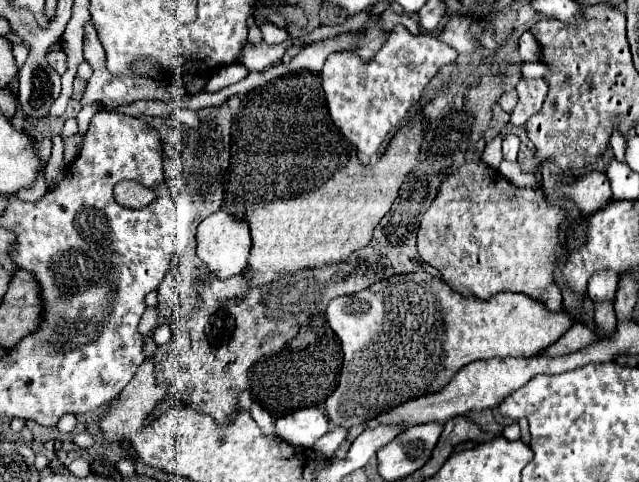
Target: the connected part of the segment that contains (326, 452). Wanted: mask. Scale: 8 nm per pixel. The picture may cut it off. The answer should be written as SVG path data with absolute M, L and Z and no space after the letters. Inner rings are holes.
M334 428L334 430L330 430L326 436L322 436L320 442L318 442L318 448L320 448L322 456L324 456L324 458L332 458L334 452L336 452L336 448L338 448L338 446L342 444L342 440L346 438L346 434L348 434L346 428Z

